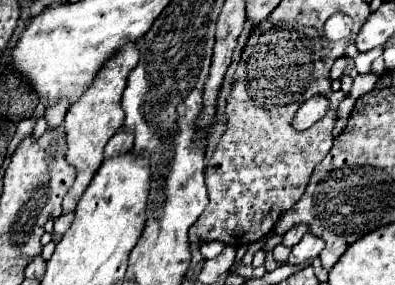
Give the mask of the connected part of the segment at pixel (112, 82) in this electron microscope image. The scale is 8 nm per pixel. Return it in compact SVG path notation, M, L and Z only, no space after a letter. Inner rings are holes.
M126 48L126 52L118 52L102 72L98 72L98 80L88 88L86 96L78 100L78 104L72 104L64 118L64 130L66 130L66 162L76 168L76 182L66 192L62 200L62 214L68 214L76 208L80 196L88 188L92 176L100 168L104 160L104 146L106 142L118 132L118 124L122 124L122 108L118 108L118 100L122 98L122 92L126 88L128 74L132 72L134 64L138 64L138 48Z

